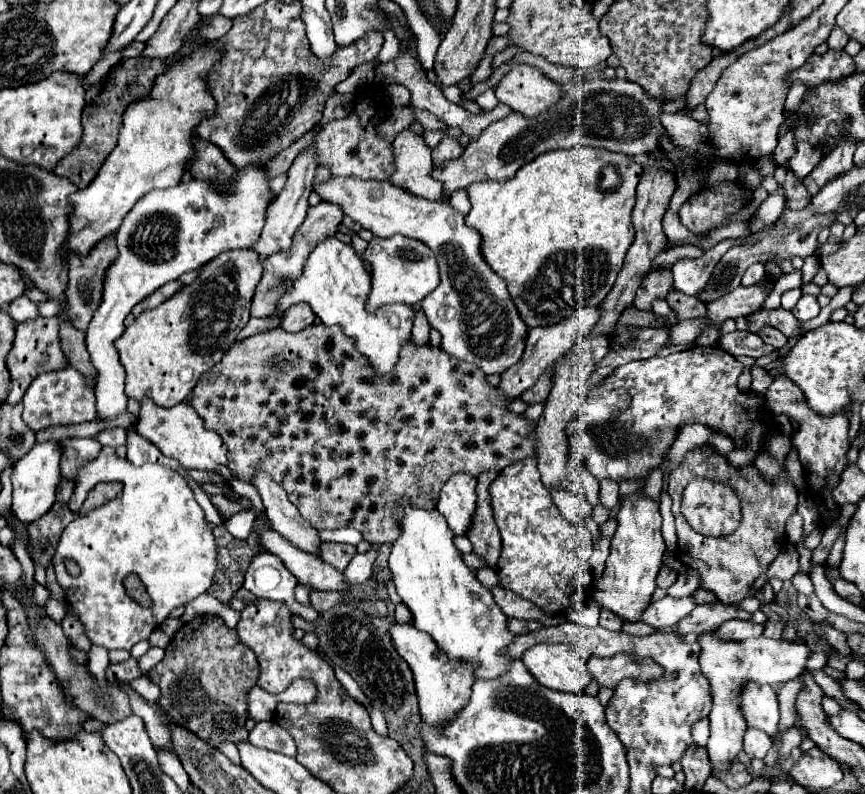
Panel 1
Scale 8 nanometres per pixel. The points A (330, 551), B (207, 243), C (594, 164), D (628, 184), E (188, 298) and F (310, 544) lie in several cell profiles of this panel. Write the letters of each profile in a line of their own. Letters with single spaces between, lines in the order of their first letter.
A
B
C D
E
F

